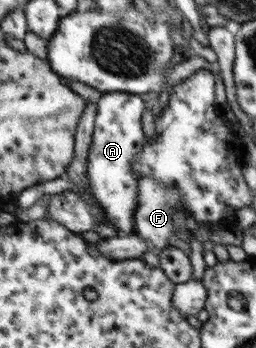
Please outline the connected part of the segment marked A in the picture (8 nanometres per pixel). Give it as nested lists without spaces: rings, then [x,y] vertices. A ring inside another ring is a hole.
[[[105,92],[99,100],[94,121],[92,142],[87,158],[88,188],[92,196],[106,211],[106,218],[121,234],[130,234],[135,229],[133,214],[137,207],[138,177],[132,169],[134,157],[142,152],[145,141],[141,117],[145,105],[139,94]]]

